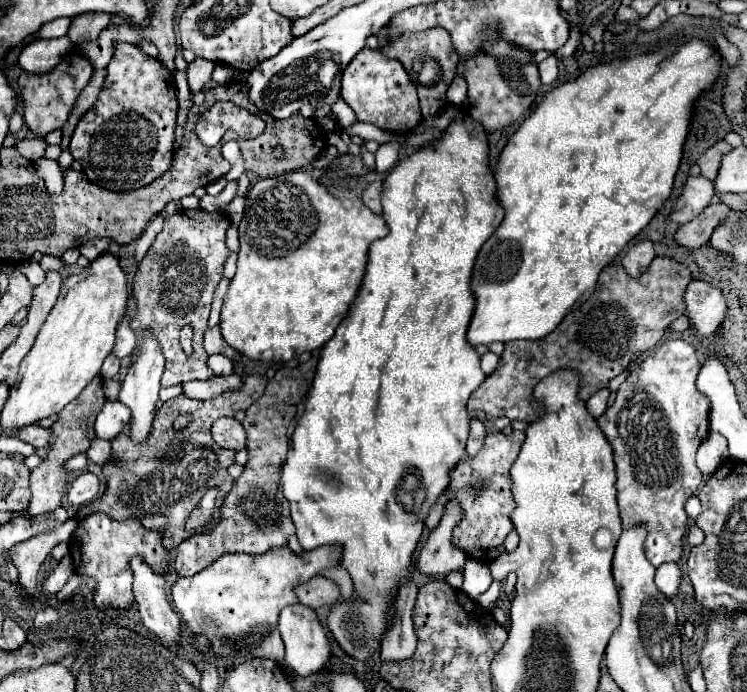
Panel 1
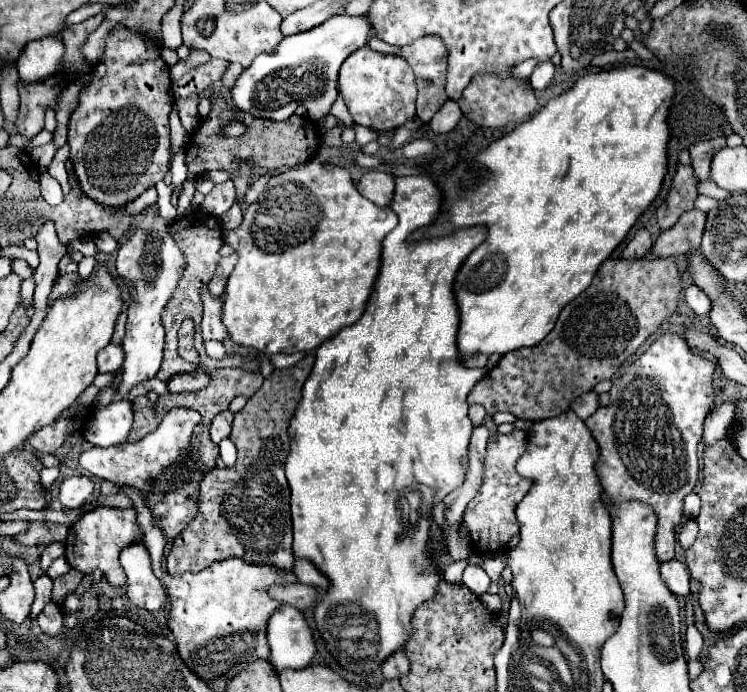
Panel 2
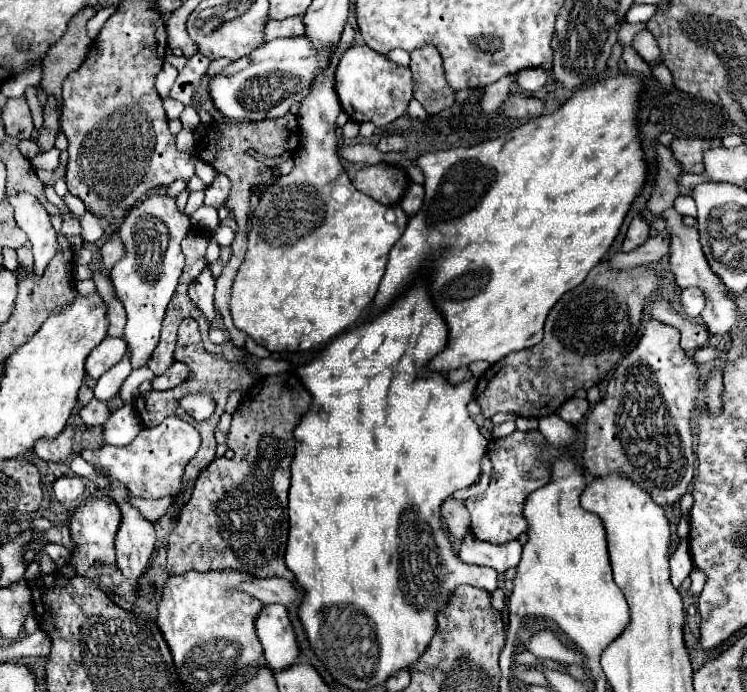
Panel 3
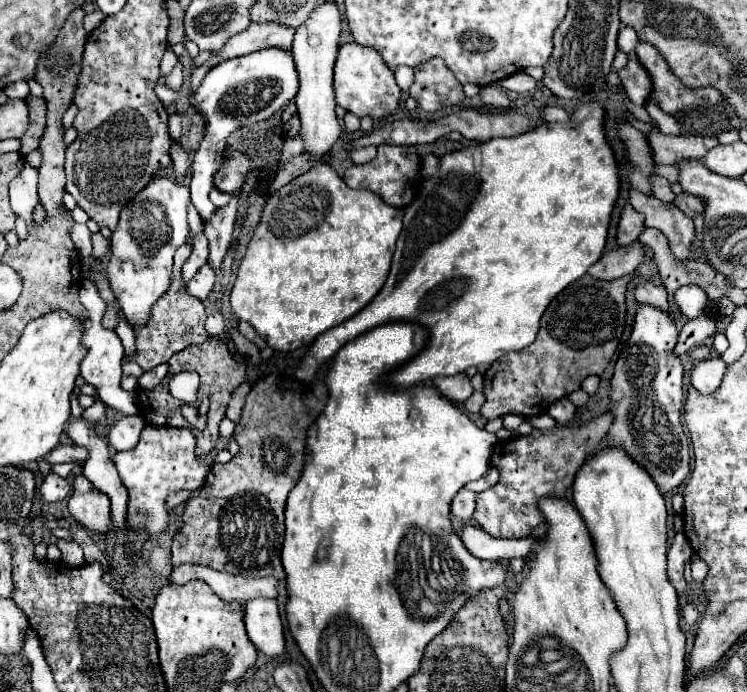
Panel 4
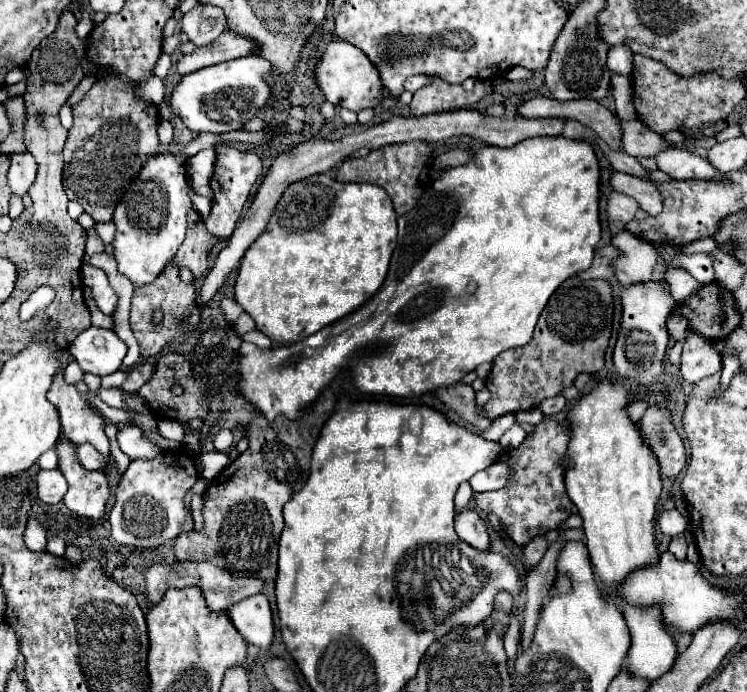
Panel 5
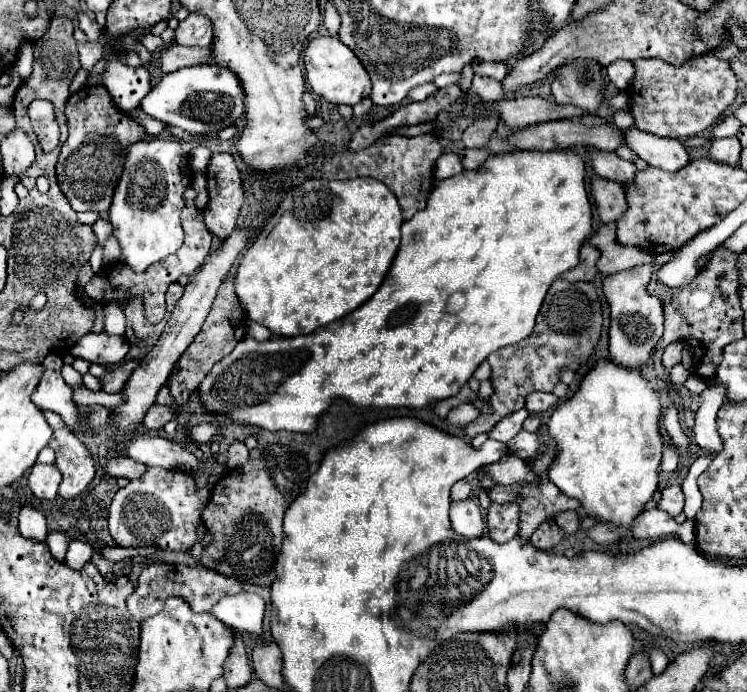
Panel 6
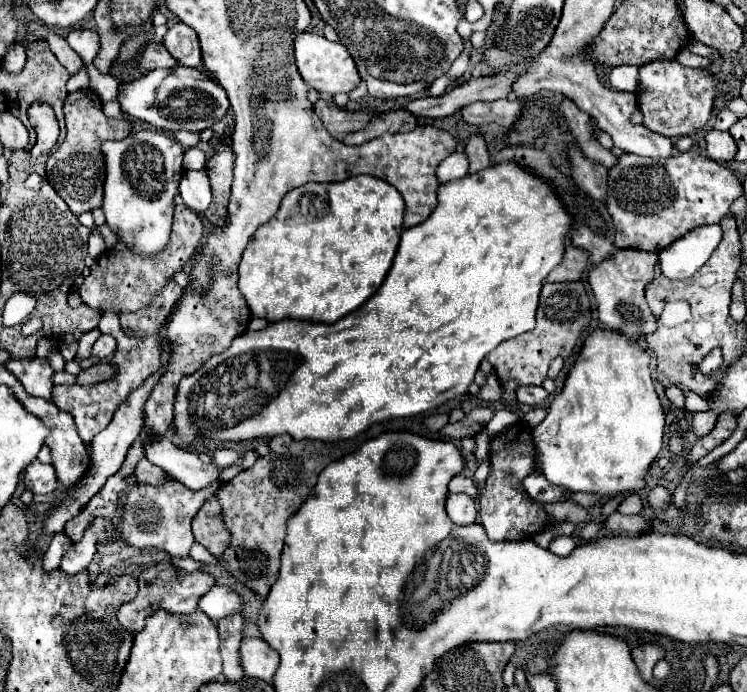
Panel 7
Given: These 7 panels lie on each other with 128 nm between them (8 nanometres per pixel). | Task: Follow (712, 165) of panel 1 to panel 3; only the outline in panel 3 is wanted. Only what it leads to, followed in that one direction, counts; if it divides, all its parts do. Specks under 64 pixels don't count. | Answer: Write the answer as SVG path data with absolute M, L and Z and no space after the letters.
M674 138L670 144L674 160L680 164L682 172L692 172L692 174L702 174L704 164L702 164L702 154L708 148L714 148L714 140L700 140L700 138Z

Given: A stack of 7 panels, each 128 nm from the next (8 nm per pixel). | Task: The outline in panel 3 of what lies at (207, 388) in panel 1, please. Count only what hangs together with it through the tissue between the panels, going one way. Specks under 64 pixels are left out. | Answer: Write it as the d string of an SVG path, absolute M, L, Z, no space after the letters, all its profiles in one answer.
M174 362L172 368L168 368L168 372L154 376L154 380L150 382L154 390L170 390L174 386L178 386L180 382L184 382L188 378L188 368L182 362Z

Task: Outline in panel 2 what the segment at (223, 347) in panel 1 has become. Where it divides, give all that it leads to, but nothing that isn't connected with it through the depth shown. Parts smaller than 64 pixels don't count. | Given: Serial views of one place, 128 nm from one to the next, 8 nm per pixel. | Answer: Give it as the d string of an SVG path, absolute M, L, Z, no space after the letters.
M208 286L202 288L200 298L202 298L202 306L204 306L204 316L202 316L202 322L200 322L204 342L206 340L220 340L220 342L224 342L228 332L226 332L226 328L222 324L222 300L212 296Z

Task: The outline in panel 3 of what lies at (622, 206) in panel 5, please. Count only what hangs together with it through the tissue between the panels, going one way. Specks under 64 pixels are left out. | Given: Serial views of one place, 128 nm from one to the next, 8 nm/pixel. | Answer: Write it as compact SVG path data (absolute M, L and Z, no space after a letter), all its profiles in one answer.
M636 216L630 226L628 226L628 232L626 232L626 238L624 238L624 244L622 244L622 252L630 252L638 246L642 246L646 240L648 240L648 224Z

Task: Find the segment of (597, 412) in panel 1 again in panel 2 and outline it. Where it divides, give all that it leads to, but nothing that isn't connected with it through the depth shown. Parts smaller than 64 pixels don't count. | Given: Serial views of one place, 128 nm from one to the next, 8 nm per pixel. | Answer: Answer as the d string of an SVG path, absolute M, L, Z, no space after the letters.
M586 392L584 396L578 396L570 404L570 410L574 410L576 416L580 416L582 420L586 420L588 416L592 416L598 410L598 396L594 392Z

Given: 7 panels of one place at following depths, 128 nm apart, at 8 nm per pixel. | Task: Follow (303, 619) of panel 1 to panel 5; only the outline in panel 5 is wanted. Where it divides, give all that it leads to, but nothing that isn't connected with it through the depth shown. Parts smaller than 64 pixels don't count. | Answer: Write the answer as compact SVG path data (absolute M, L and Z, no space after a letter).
M264 594L244 598L226 610L232 624L248 644L268 648L274 640L274 624L270 602Z

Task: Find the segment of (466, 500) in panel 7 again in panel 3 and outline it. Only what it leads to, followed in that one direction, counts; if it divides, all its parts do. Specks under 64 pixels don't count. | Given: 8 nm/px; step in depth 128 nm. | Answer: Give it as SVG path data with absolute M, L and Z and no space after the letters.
M468 534L458 552L460 560L478 566L490 566L496 572L504 572L508 568L518 566L522 556L522 544L518 540L510 540L508 544L488 544L484 540L476 540L476 536Z

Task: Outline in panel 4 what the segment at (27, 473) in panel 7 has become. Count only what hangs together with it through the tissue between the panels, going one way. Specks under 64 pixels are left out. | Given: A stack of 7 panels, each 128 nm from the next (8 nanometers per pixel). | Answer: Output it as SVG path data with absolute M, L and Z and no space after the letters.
M46 474L42 486L40 486L40 494L46 502L62 502L70 496L72 492L72 486L66 478L58 476L58 474Z

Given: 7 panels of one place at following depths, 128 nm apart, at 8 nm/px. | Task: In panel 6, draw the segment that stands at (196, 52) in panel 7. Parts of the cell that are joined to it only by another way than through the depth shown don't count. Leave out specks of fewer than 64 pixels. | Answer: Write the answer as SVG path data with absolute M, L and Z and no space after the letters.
M190 14L186 20L182 20L176 28L174 42L180 46L194 46L204 48L212 42L212 24L206 16Z

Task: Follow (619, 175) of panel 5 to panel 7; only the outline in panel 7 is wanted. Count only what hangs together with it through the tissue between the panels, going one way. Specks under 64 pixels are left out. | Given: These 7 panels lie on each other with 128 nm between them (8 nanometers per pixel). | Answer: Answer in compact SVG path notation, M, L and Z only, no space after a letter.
M568 98L562 100L560 110L562 110L562 114L564 114L564 118L566 118L572 134L576 136L580 150L582 150L588 158L592 158L592 160L596 160L596 162L602 162L606 168L610 168L612 164L616 164L616 156L614 156L610 150L602 148L602 146L598 144L598 140L594 138L592 120L590 120L590 116L588 116L586 112L578 110L576 104L574 104L572 100L568 100Z

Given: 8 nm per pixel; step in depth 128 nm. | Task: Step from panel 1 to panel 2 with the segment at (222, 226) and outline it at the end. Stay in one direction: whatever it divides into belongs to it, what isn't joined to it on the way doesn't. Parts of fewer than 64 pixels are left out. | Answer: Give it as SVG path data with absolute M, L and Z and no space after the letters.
M190 212L188 216L178 218L178 222L172 224L172 236L174 236L174 240L178 242L180 250L186 254L188 264L186 264L184 276L182 276L182 280L180 280L180 284L178 284L178 288L176 288L172 300L166 304L166 308L164 308L164 312L162 312L162 324L164 324L164 328L166 328L166 346L164 346L164 360L162 360L162 366L160 366L160 370L158 370L158 378L160 378L162 382L166 382L170 376L174 376L174 374L178 374L178 372L190 372L190 370L198 368L198 366L194 366L194 364L190 364L190 362L184 362L184 360L178 356L178 350L176 350L176 332L178 332L178 328L180 328L180 324L182 324L184 318L192 318L192 320L196 322L196 348L198 348L200 360L202 360L200 366L204 366L204 368L238 366L238 368L246 368L246 372L258 372L258 370L260 370L260 360L258 360L258 358L252 358L252 360L246 358L246 360L244 360L244 356L238 354L238 360L236 360L236 356L226 356L226 358L222 358L222 360L214 360L214 358L210 358L210 356L204 352L204 342L202 342L202 334L200 334L200 318L202 318L200 290L202 290L202 286L204 286L206 282L212 280L214 270L216 270L216 266L218 266L218 262L220 262L218 250L220 250L220 246L222 246L224 242L222 242L222 228L220 228L218 220L216 220L214 216L204 214L204 212Z

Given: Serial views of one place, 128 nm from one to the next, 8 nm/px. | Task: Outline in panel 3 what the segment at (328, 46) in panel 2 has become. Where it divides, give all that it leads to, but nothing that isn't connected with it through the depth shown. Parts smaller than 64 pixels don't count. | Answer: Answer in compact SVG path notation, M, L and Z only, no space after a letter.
M280 38L262 44L248 56L230 62L220 74L210 78L208 94L216 110L232 122L258 122L264 118L284 116L294 102L300 102L320 68L324 68L326 56L316 54L308 38Z

